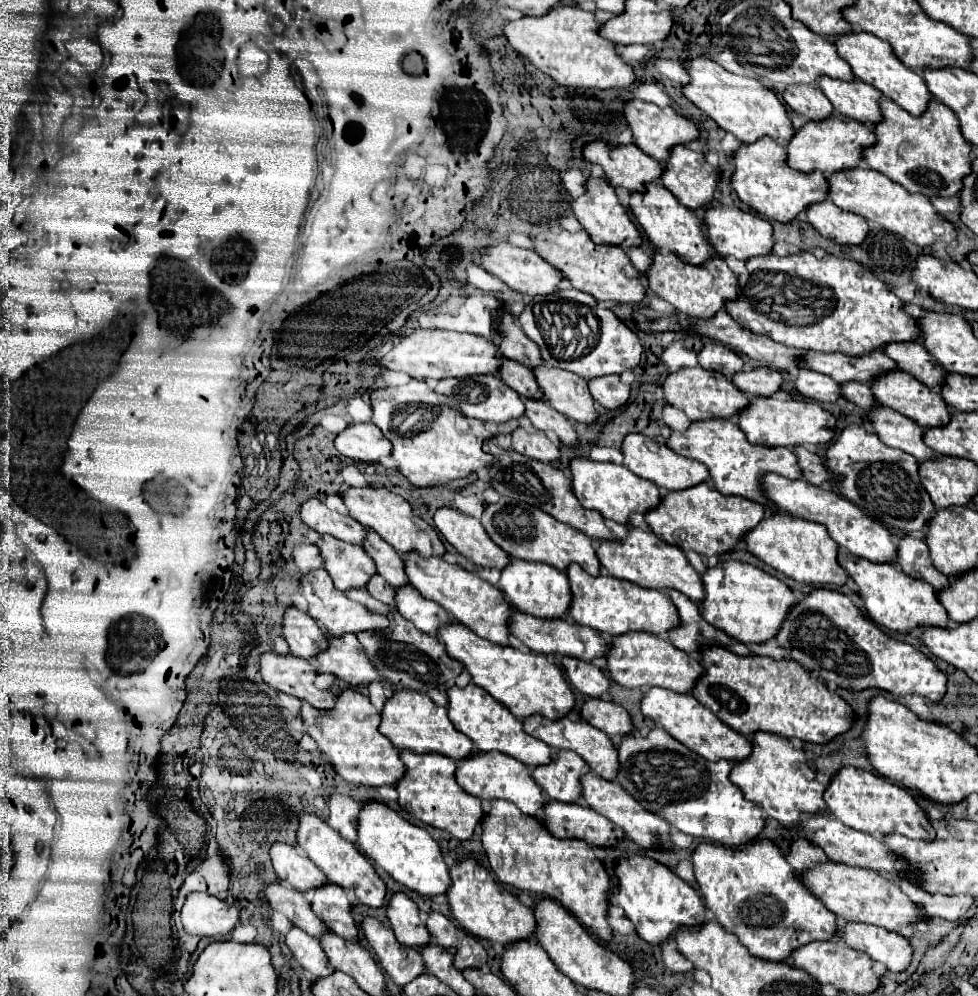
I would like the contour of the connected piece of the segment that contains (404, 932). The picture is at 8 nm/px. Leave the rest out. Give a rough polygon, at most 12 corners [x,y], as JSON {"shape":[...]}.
{"shape":[[393,893],[387,919],[399,943],[419,949],[431,941],[417,905]]}

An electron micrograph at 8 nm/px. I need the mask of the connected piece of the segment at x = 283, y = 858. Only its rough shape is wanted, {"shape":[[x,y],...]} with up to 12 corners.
{"shape":[[277,841],[269,857],[279,879],[297,891],[327,881],[293,845]]}

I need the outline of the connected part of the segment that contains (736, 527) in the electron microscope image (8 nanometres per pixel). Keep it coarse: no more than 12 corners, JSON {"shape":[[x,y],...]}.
{"shape":[[711,483],[671,491],[645,515],[683,551],[713,557],[763,519],[763,505]]}

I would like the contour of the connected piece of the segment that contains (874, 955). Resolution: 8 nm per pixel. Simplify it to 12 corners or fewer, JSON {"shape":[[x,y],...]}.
{"shape":[[869,923],[839,925],[837,939],[889,971],[907,969],[903,935]]}

